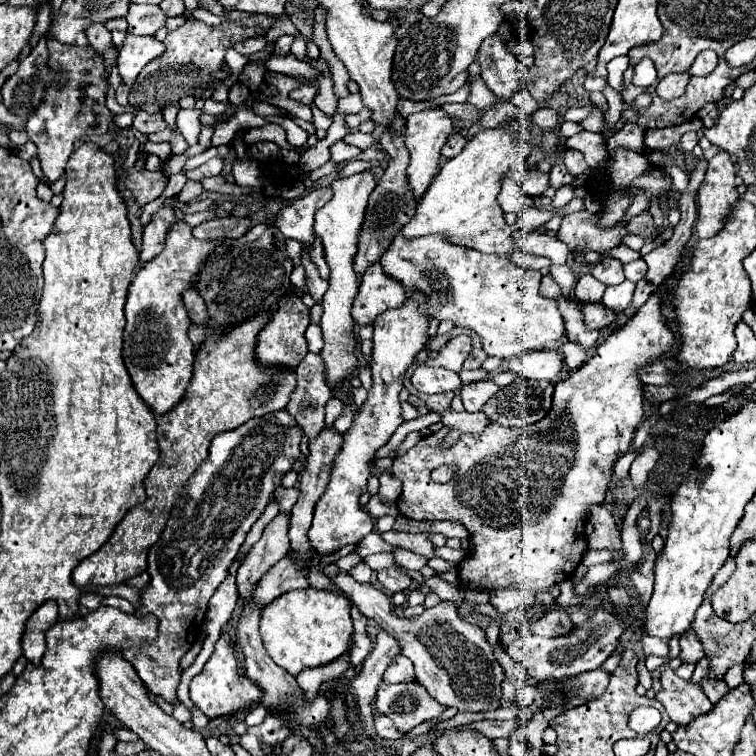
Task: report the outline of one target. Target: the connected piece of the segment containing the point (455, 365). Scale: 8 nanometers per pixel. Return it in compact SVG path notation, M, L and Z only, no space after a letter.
M466 335L452 337L452 339L448 341L448 345L446 345L444 349L440 349L438 357L428 359L426 365L432 365L432 367L446 367L446 369L452 369L452 371L460 373L462 363L464 363L464 359L468 357L470 351L472 351L470 337L466 337Z

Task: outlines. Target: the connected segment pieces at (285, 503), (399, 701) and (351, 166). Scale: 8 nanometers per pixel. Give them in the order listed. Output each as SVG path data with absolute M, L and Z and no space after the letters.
M276 483L276 491L272 495L272 501L278 503L280 513L290 515L296 499L298 499L298 489L296 487L284 487L282 483Z
M416 681L396 685L380 683L376 707L380 713L388 715L402 733L408 733L412 727L442 715L446 709L438 705Z
M352 160L349 161L339 172L338 174L341 177L348 177L360 172L363 172L366 169L370 169L374 166L373 161L361 161L361 160Z

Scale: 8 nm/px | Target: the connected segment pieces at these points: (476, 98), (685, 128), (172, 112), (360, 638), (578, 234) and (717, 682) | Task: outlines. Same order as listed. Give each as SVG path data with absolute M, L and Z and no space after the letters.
M480 77L472 79L472 89L470 89L470 91L472 91L472 93L470 93L468 101L470 101L472 105L480 107L480 109L486 109L486 107L490 107L490 105L494 105L494 103L498 101L498 97L484 85L484 81L482 81Z
M692 119L674 127L648 130L644 138L644 145L648 150L662 150L671 145L676 145L684 133L698 131L703 128L701 119Z
M168 103L168 105L162 109L162 117L164 117L164 121L166 121L166 125L168 125L170 131L178 131L178 127L176 127L178 109L180 109L178 103Z
M352 607L352 621L354 621L354 627L356 627L356 637L354 637L354 647L352 647L352 651L350 651L350 659L352 659L352 663L356 665L356 669L350 669L350 671L344 675L346 679L353 679L356 676L358 667L362 665L364 657L366 657L366 655L370 653L370 649L372 649L372 641L370 641L370 637L366 635L366 623L368 623L368 619L362 617L362 613L358 613L358 609Z
M578 211L572 215L566 215L562 219L558 239L564 241L570 249L582 247L584 251L600 251L610 253L610 249L618 243L622 243L622 237L626 235L624 223L612 227L612 229L598 229L596 227L596 213L590 211Z
M704 677L700 685L702 685L706 697L708 697L712 703L718 703L718 701L726 695L726 691L728 691L728 685L724 683L724 679L710 679L710 677Z

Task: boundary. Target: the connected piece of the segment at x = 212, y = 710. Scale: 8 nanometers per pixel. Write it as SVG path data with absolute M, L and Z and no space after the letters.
M222 633L216 643L216 649L214 649L212 657L208 659L208 663L204 665L202 673L198 673L190 683L192 703L200 711L204 711L204 715L208 715L210 719L224 717L224 715L242 717L246 711L256 707L262 699L262 689L250 677L240 673L240 661L236 659L234 651L236 651L234 641L230 639L228 633Z

